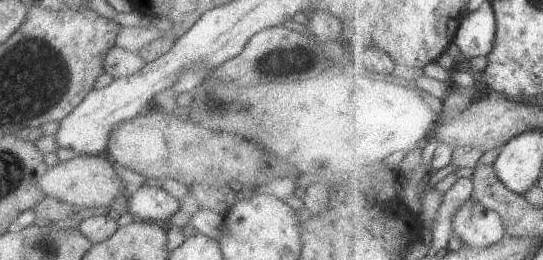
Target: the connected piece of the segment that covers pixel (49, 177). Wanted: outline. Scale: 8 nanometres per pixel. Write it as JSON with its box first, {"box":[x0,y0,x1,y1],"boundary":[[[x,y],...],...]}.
{"box":[36,155,125,207],"boundary":[[[75,155],[71,160],[58,162],[46,168],[46,172],[36,181],[36,188],[45,197],[53,198],[59,203],[79,207],[110,207],[125,189],[122,181],[115,174],[110,160],[97,155]]]}

